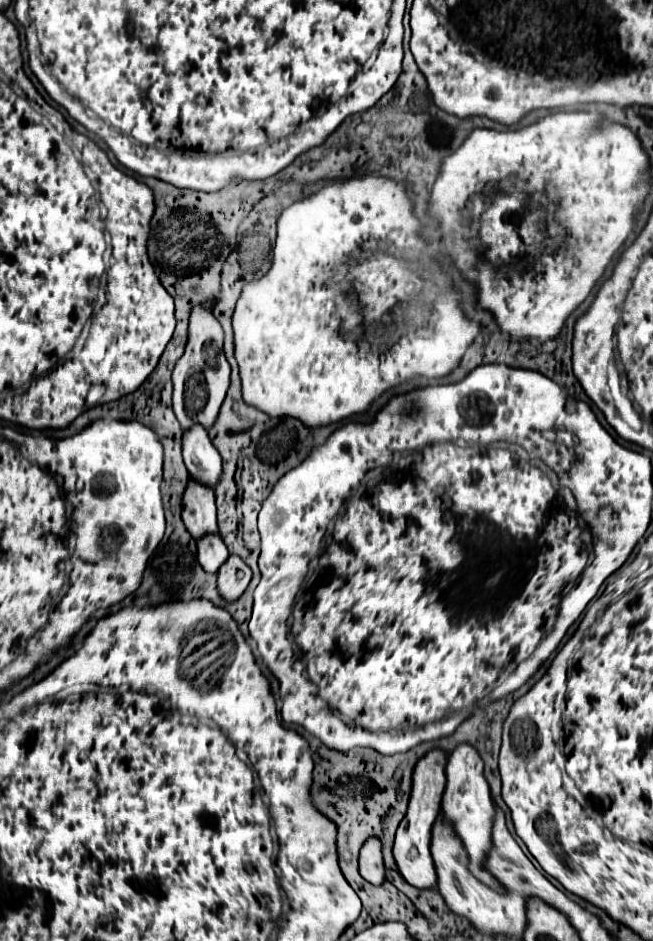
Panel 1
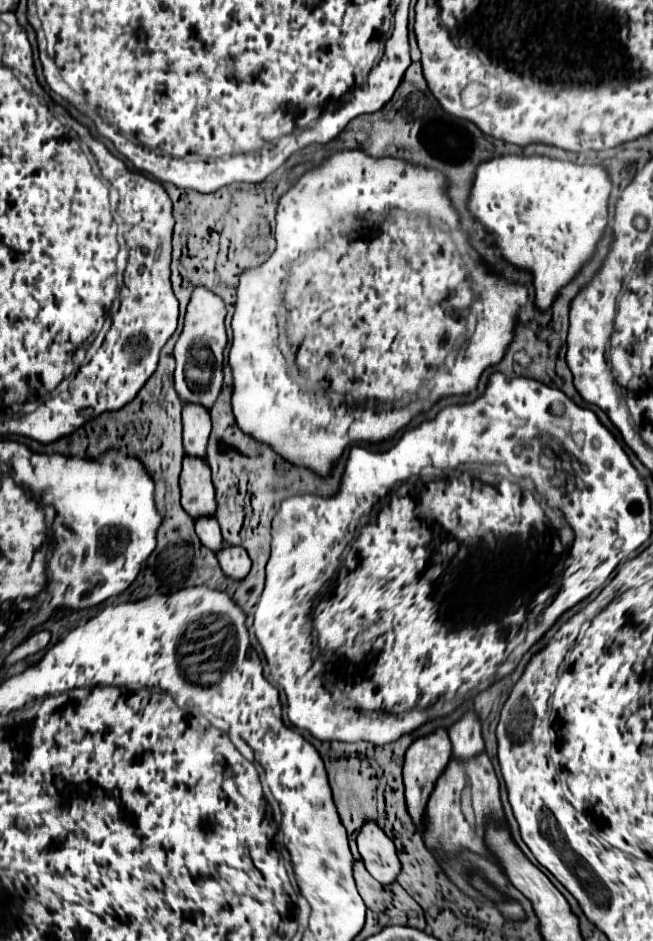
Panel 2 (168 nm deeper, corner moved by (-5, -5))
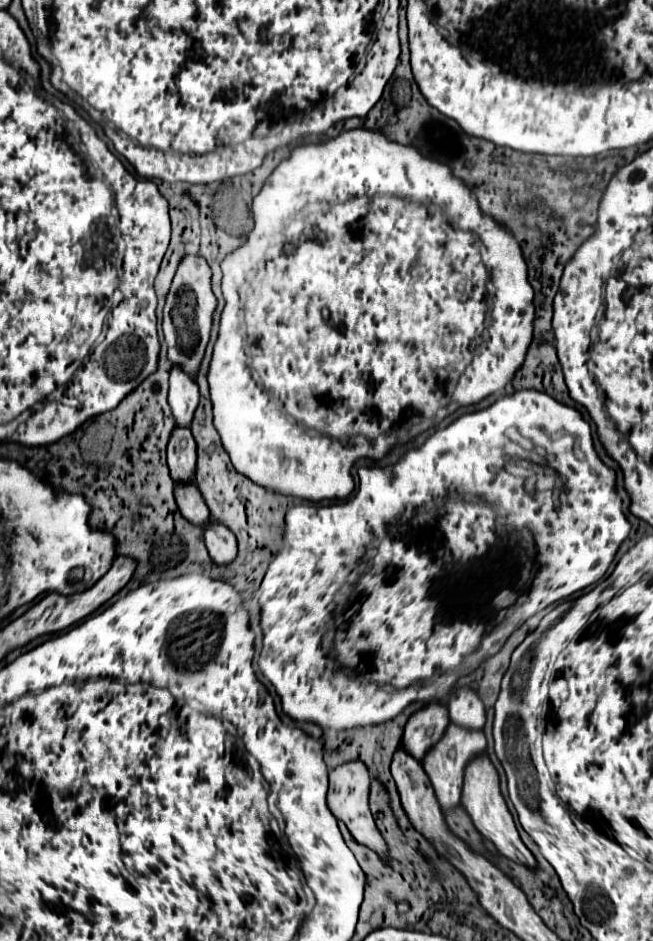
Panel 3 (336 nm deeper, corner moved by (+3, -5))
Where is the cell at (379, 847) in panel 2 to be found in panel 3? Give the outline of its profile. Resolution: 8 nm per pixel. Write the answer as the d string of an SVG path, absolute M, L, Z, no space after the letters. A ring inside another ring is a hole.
M347 762L339 768L335 768L333 772L329 772L329 796L327 796L329 810L347 824L349 832L353 834L353 838L359 844L367 846L369 850L375 850L375 854L379 854L379 858L387 858L387 844L375 826L367 796L369 796L369 772L363 762Z

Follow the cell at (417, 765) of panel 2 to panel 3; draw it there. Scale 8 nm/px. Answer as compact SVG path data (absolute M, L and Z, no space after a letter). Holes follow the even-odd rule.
M433 702L409 718L401 740L401 748L407 750L407 754L411 754L417 762L423 762L425 754L433 748L433 744L443 738L447 726L447 708Z

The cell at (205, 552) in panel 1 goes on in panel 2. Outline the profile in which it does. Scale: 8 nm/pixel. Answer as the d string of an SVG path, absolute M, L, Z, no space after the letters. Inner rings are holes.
M201 516L201 518L195 518L195 532L199 536L199 540L213 552L217 552L221 548L221 530L219 530L219 524L217 524L217 518L215 516Z

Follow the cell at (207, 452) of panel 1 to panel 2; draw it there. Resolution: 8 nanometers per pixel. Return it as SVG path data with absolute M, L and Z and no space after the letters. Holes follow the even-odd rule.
M185 402L183 404L183 446L185 446L185 454L205 458L209 434L211 434L209 410L205 406Z

